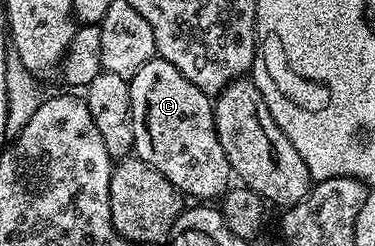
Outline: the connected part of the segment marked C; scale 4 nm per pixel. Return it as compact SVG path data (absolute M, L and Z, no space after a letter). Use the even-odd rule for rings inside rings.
M152 59L143 64L131 82L131 122L133 123L134 156L140 157L149 167L161 171L169 183L173 183L180 193L203 203L211 203L222 198L233 185L233 174L229 167L229 159L225 159L225 150L221 147L221 139L217 139L215 130L215 110L213 101L206 93L202 93L173 63L162 59Z

